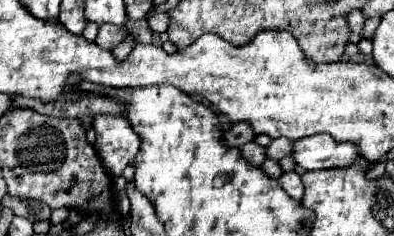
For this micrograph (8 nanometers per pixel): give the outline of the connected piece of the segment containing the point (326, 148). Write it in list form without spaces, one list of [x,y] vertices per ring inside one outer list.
[[[321,133],[293,141],[291,159],[307,171],[317,171],[347,167],[359,159],[359,153],[353,143],[337,143],[327,133]]]

